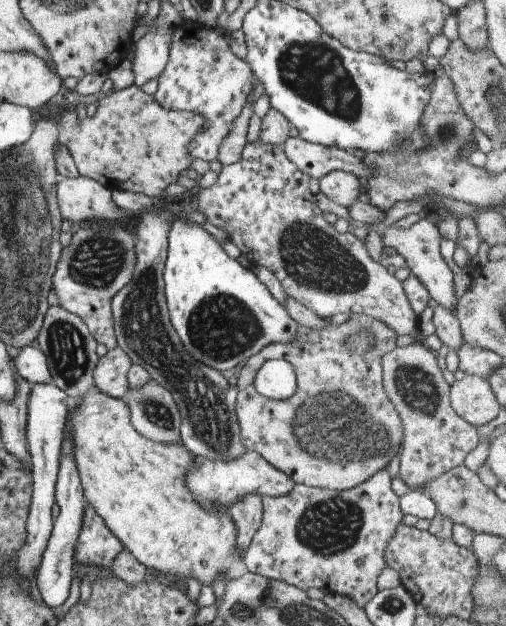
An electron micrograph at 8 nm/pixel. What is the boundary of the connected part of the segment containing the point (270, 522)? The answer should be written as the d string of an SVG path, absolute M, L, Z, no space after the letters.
M380 469L363 483L343 491L295 484L285 495L263 496L261 525L255 530L242 555L247 571L288 583L304 592L311 587L318 587L348 597L357 607L363 608L377 593L377 575L386 566L383 551L404 516L397 495L389 487L389 481L387 469Z

